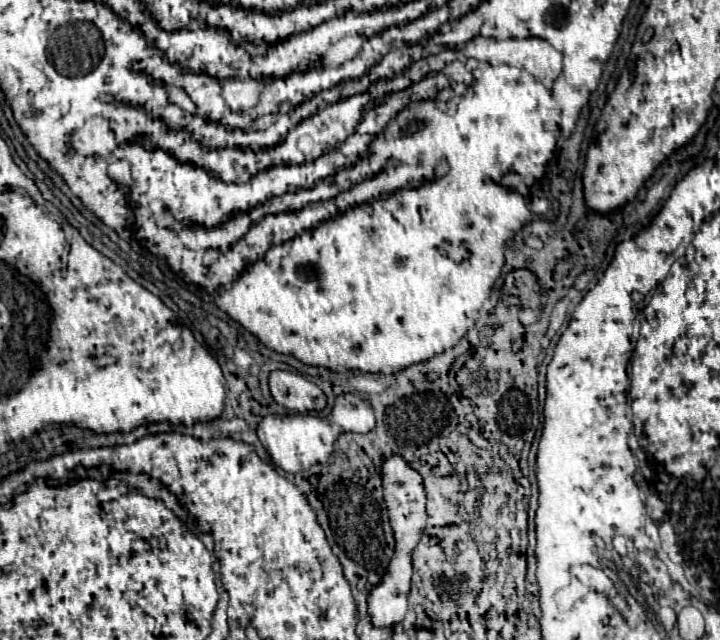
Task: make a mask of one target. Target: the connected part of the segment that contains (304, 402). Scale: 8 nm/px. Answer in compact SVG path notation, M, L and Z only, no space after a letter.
M275 370L269 376L271 396L277 404L297 412L319 412L327 406L325 392L309 382L306 377L294 372Z

